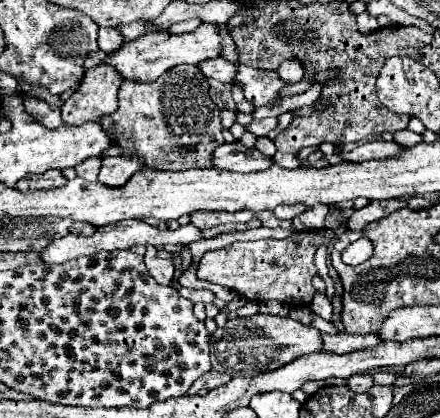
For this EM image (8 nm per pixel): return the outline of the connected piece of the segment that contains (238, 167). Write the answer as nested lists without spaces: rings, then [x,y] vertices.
[[[225,143],[217,147],[217,153],[213,157],[213,165],[217,169],[237,171],[237,173],[263,171],[263,169],[269,169],[273,163],[275,163],[273,157],[259,153],[255,147],[247,149],[241,143]]]

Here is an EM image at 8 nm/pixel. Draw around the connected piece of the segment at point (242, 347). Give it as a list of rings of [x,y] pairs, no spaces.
[[[257,313],[253,317],[233,317],[225,327],[217,327],[211,335],[211,349],[215,371],[229,373],[231,377],[253,377],[275,371],[303,353],[321,351],[321,333],[315,327],[305,327],[293,321],[291,317]]]

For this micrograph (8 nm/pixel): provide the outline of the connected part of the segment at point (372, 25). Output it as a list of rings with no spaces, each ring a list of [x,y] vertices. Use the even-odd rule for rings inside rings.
[[[367,11],[357,15],[357,23],[359,23],[359,29],[361,33],[367,33],[367,31],[375,31],[379,25],[377,25],[377,19],[373,15],[369,15]]]

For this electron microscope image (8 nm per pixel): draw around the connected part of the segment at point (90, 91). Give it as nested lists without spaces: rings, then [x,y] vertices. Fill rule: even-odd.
[[[97,65],[89,69],[73,97],[69,97],[61,107],[61,119],[65,125],[99,123],[101,117],[111,115],[117,109],[117,91],[121,77],[109,69],[109,65]]]

